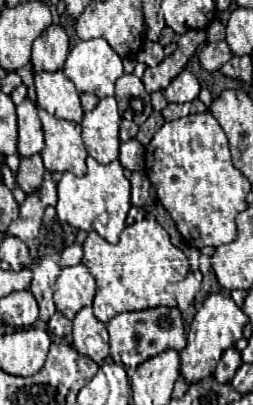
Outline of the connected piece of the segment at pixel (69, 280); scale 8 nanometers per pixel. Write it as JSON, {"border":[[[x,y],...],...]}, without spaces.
{"border":[[[86,265],[64,267],[54,285],[56,309],[72,319],[82,307],[92,305],[96,295],[96,283]]]}

